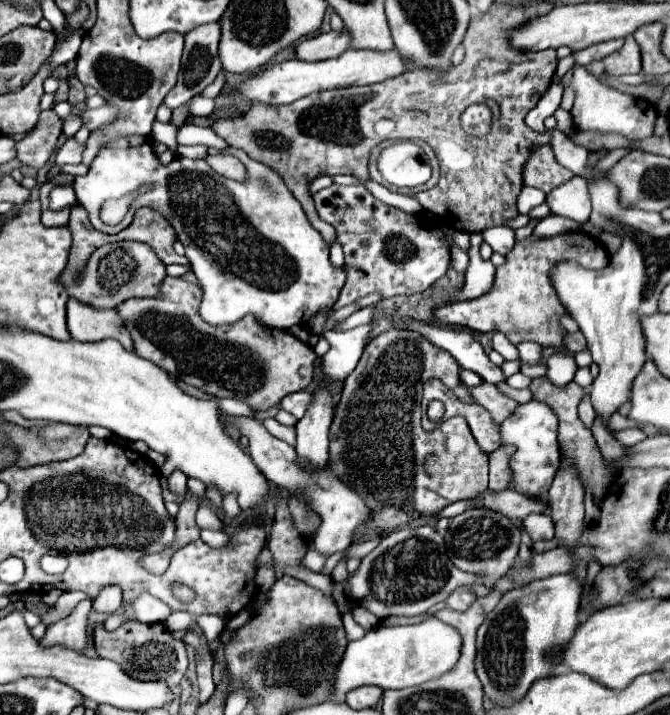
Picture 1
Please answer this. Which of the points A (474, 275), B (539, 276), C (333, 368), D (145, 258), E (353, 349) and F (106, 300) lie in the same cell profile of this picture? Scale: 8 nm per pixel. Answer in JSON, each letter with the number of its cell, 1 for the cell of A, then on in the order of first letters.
{"A":1,"B":2,"C":3,"D":4,"E":3,"F":4}

